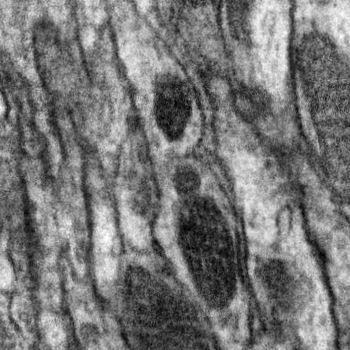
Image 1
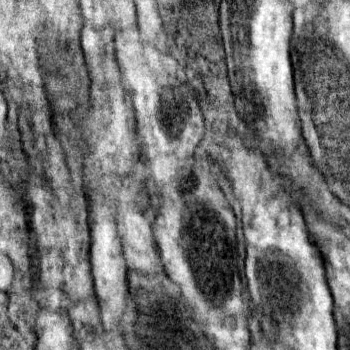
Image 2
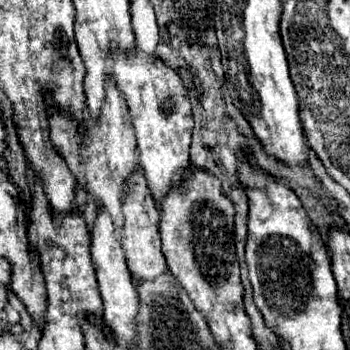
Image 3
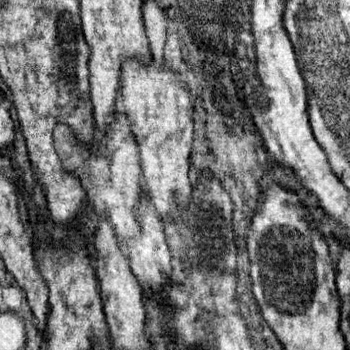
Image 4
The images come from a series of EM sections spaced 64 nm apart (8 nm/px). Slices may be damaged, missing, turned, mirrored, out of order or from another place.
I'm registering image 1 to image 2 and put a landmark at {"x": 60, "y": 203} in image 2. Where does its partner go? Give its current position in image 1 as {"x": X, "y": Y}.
{"x": 61, "y": 203}

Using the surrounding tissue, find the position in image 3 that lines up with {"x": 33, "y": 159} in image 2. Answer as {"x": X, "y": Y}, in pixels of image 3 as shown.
{"x": 30, "y": 153}

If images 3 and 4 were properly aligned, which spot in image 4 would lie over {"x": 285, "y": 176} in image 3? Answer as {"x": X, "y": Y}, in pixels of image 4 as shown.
{"x": 287, "y": 168}

